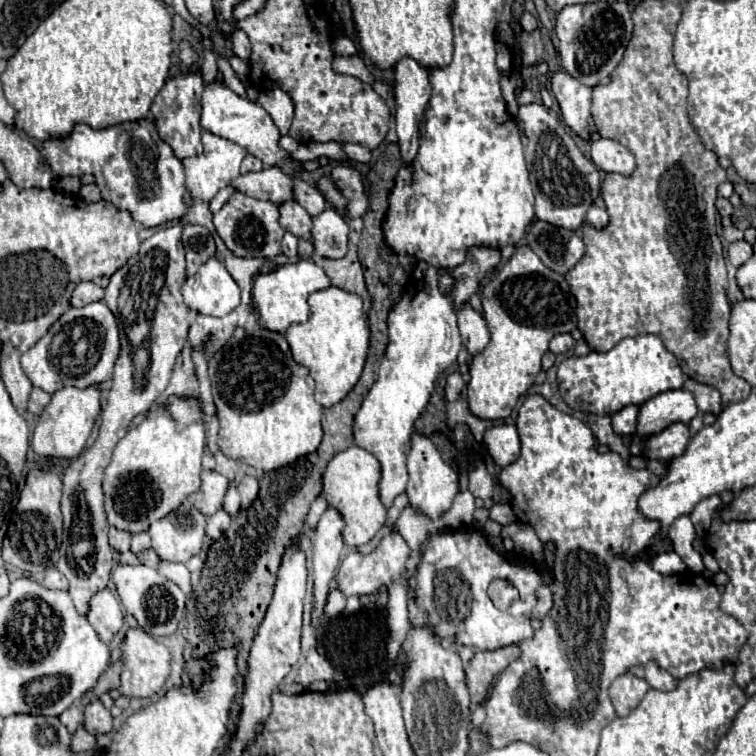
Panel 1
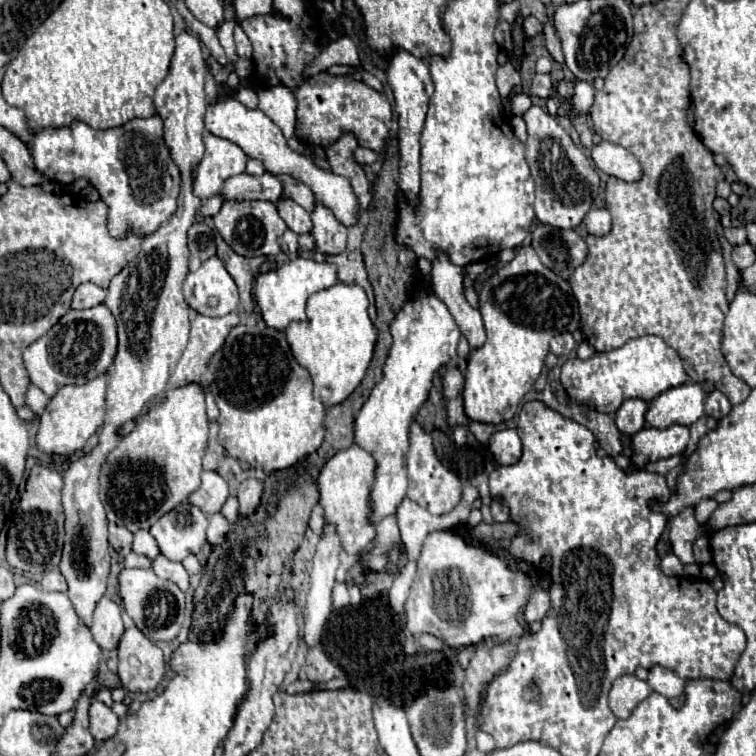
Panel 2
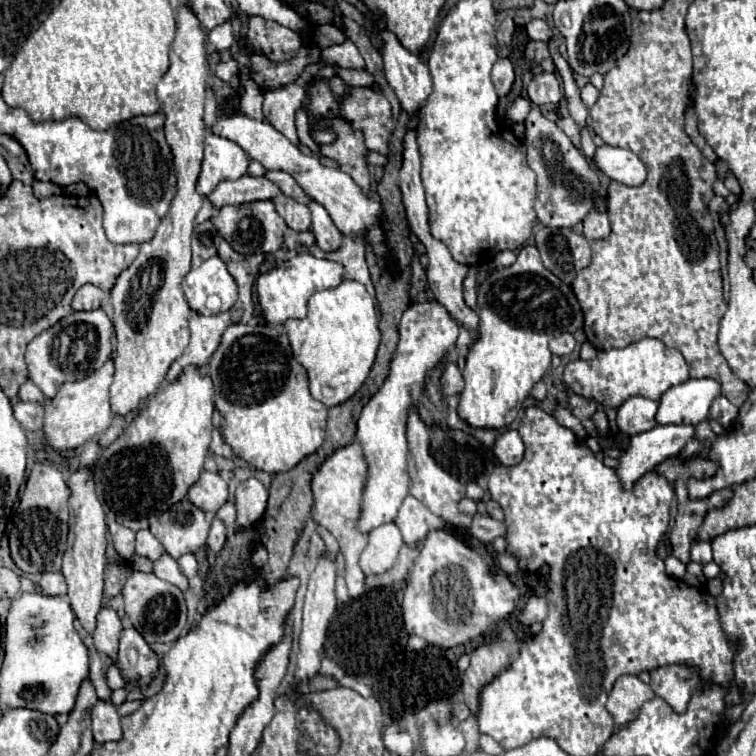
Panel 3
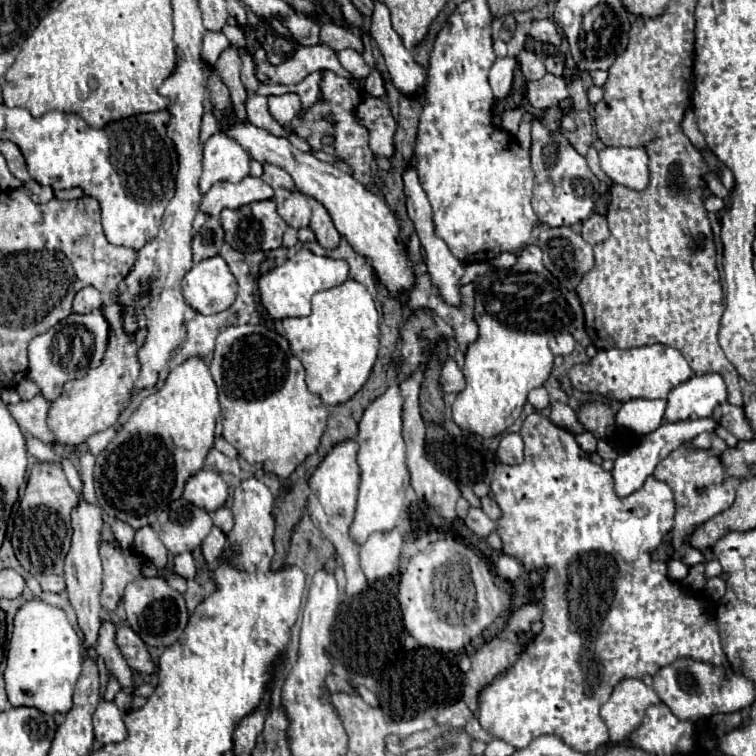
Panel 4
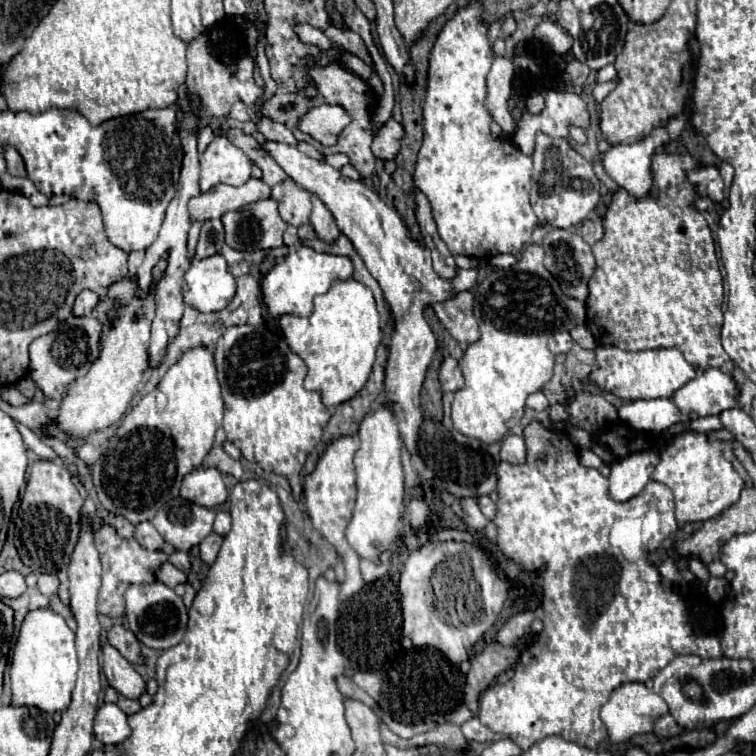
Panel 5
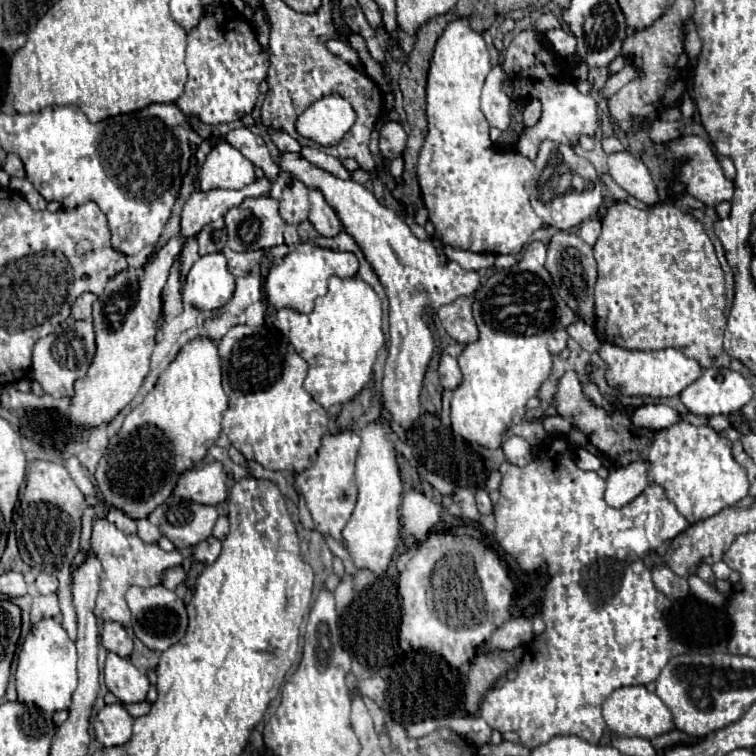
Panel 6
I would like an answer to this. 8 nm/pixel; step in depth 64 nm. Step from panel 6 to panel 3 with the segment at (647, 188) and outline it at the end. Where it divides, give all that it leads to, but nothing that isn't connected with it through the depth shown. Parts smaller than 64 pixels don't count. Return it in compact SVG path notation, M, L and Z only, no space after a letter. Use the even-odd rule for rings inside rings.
M604 144L596 150L596 164L610 180L626 186L642 186L646 180L646 166L632 150Z

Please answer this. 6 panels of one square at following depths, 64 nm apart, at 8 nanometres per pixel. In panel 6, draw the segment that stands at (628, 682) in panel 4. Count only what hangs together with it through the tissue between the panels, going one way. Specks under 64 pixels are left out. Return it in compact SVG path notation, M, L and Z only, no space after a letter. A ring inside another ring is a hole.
M626 686L614 690L602 706L602 716L608 728L618 736L640 736L646 740L654 740L674 730L674 720L670 710L654 692L648 692L646 686Z

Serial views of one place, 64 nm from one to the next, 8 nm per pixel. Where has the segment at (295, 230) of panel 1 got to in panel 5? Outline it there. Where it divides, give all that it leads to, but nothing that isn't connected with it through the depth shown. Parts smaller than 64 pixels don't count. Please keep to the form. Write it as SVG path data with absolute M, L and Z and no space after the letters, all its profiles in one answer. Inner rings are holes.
M286 178L284 182L276 184L272 188L272 198L278 202L280 216L290 226L302 226L310 218L310 192L300 188L292 178Z

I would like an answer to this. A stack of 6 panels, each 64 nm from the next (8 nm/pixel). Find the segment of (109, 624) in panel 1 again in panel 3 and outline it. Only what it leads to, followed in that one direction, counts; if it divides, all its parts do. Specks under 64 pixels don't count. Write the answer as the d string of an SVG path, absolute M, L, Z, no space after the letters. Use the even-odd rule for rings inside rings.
M104 606L98 614L98 626L92 634L94 638L94 644L96 644L96 650L100 654L106 654L112 658L112 662L118 660L118 638L120 638L120 632L122 632L122 624L120 624L120 618L118 614Z

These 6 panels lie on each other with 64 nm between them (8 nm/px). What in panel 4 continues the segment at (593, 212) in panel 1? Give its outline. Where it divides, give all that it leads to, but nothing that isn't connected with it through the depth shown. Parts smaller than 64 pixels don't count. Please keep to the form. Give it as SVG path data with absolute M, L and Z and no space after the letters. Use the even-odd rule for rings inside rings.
M592 214L582 222L582 238L588 244L598 244L608 238L608 224L606 218L600 214Z

